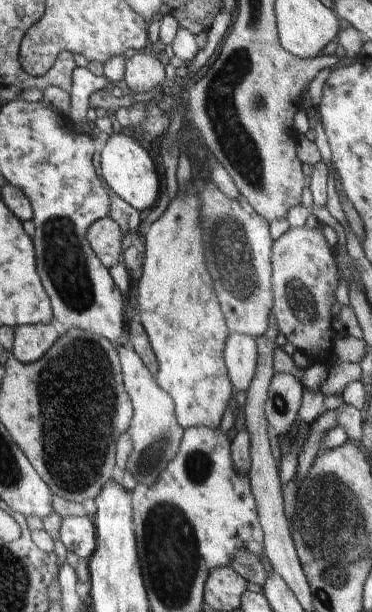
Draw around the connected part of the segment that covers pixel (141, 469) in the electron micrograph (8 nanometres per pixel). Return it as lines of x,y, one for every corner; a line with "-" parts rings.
117,348
122,364
124,387
132,400
134,415
129,425
133,452
128,456
125,470
129,470
139,485
153,484
167,464
177,456
184,428
178,423
174,402
158,384
134,350

